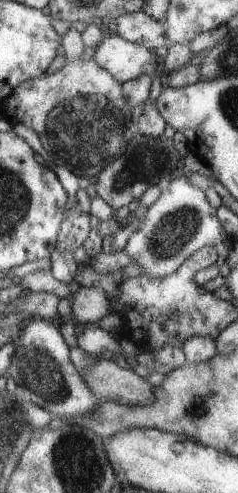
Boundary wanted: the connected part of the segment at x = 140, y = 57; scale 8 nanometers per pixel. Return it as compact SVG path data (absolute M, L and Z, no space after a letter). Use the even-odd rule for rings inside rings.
M119 34L108 35L96 47L93 58L99 63L99 67L109 71L122 84L141 75L151 75L153 77L151 99L155 99L154 101L157 101L164 91L161 59L142 43L133 43L123 39Z

